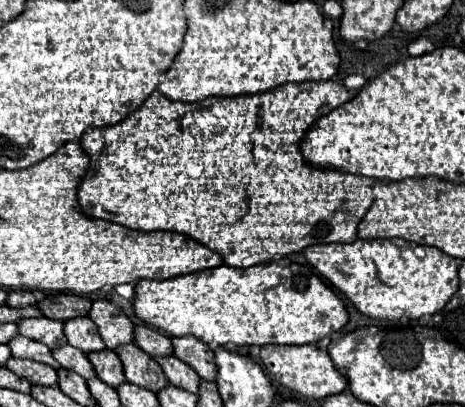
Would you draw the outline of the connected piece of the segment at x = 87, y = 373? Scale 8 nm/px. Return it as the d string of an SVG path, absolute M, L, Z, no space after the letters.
M66 345L66 347L54 349L52 355L54 355L54 359L56 359L64 369L70 369L70 371L82 375L86 381L96 377L96 371L94 371L94 367L90 365L88 355L86 355L84 351L78 351L78 349L74 349L72 345Z

